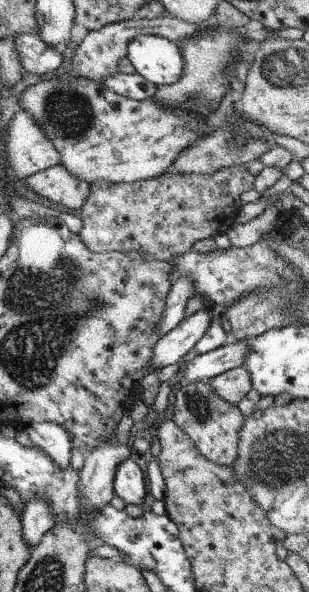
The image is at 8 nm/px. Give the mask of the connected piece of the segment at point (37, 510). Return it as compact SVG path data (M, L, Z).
M32 497L21 511L22 539L26 541L28 547L33 548L45 531L54 525L52 513L50 513L50 503L44 497Z

